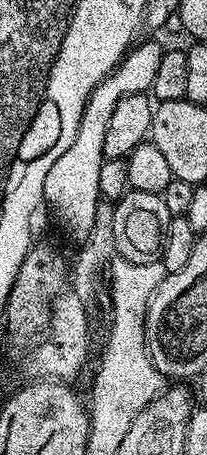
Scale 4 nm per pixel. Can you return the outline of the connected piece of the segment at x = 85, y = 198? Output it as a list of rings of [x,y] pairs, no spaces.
[[[148,40],[125,54],[123,61],[92,90],[84,106],[78,132],[69,148],[54,160],[54,165],[46,172],[43,184],[43,205],[48,206],[56,226],[75,244],[83,244],[94,231],[94,218],[101,202],[98,188],[99,173],[105,164],[104,148],[107,125],[114,114],[119,100],[126,95],[142,94],[151,91],[153,80],[157,76],[159,65],[164,55],[163,45],[150,44]]]

